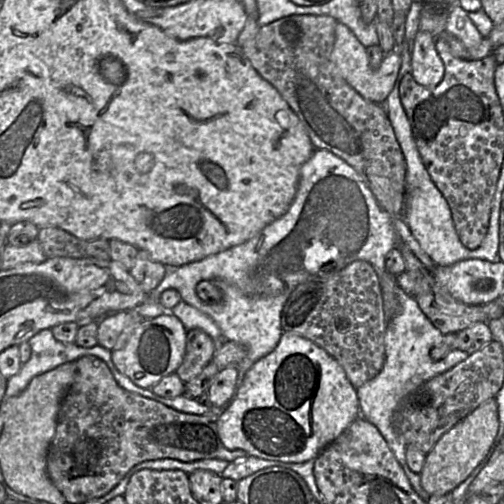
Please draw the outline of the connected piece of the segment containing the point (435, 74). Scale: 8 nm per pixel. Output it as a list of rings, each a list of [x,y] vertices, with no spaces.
[[[419,30],[414,39],[411,54],[411,75],[415,81],[425,87],[438,85],[444,76],[444,64],[436,47],[436,37]]]

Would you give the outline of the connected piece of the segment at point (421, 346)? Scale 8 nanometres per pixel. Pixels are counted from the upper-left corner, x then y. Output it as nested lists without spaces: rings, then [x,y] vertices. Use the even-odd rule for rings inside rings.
[[[396,287],[400,313],[386,323],[385,362],[380,373],[372,380],[356,389],[359,403],[359,415],[373,424],[387,442],[396,460],[404,470],[414,491],[426,502],[430,495],[421,485],[420,474],[410,470],[406,463],[406,445],[393,426],[393,416],[400,403],[411,392],[426,381],[450,370],[469,357],[461,350],[450,351],[439,361],[432,360],[430,351],[443,342],[444,334],[440,332],[425,316],[414,296],[406,294]]]

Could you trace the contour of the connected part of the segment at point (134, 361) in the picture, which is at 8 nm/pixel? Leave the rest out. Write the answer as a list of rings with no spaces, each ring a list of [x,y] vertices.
[[[171,311],[153,319],[144,319],[134,329],[122,349],[111,351],[112,361],[117,370],[135,385],[151,388],[163,377],[175,373],[182,364],[186,351],[187,332],[183,323]]]

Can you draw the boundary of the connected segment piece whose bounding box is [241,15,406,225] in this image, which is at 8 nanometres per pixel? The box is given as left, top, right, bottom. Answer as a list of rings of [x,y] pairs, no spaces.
[[[291,15],[291,16],[286,16],[284,18],[281,18],[279,20],[276,20],[270,24],[266,24],[264,26],[261,26],[258,33],[256,34],[256,36],[254,38],[252,38],[251,40],[247,41],[242,47],[242,53],[249,59],[249,61],[251,62],[252,66],[255,68],[255,70],[259,73],[259,75],[265,79],[267,82],[269,82],[272,86],[274,86],[278,92],[281,94],[281,96],[284,98],[284,100],[288,103],[288,105],[290,106],[290,108],[292,109],[292,111],[297,115],[297,117],[299,118],[299,120],[301,121],[302,125],[304,126],[310,141],[312,143],[312,145],[314,146],[315,149],[324,149],[324,150],[328,150],[330,152],[332,152],[334,155],[338,156],[339,158],[341,158],[342,160],[344,160],[348,165],[350,165],[361,177],[361,179],[364,181],[364,183],[367,185],[367,187],[370,189],[370,191],[372,192],[375,200],[377,201],[378,205],[380,206],[380,208],[382,210],[384,210],[386,213],[388,213],[388,215],[391,217],[391,219],[393,220],[393,225],[394,225],[394,219],[396,219],[397,217],[403,217],[403,213],[404,213],[404,203],[405,203],[405,177],[406,177],[406,161],[405,161],[405,157],[404,154],[400,148],[400,145],[395,137],[394,134],[394,130],[392,128],[392,125],[387,117],[387,113],[386,113],[386,109],[385,109],[385,101],[382,104],[377,104],[374,102],[371,102],[367,99],[365,99],[364,97],[362,97],[354,88],[352,88],[347,82],[346,80],[341,76],[341,74],[338,72],[338,69],[336,68],[334,62],[332,61],[331,55],[333,52],[333,48],[334,48],[334,43],[335,43],[335,28],[337,25],[338,21],[330,16],[327,15]]]

